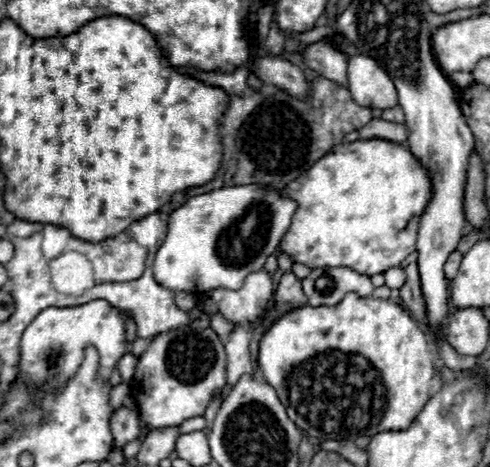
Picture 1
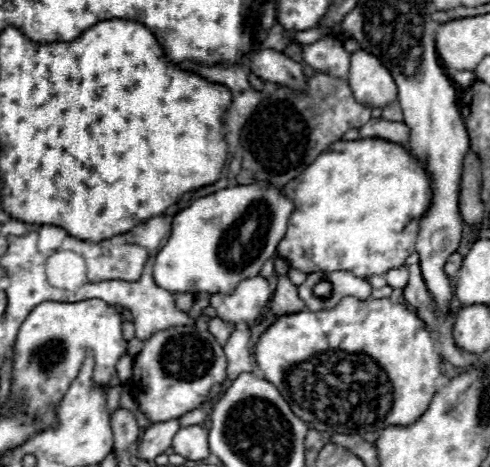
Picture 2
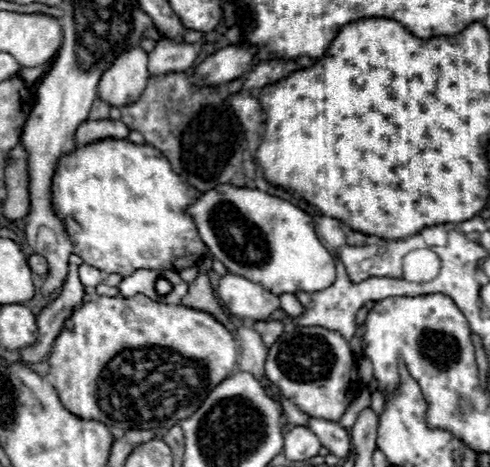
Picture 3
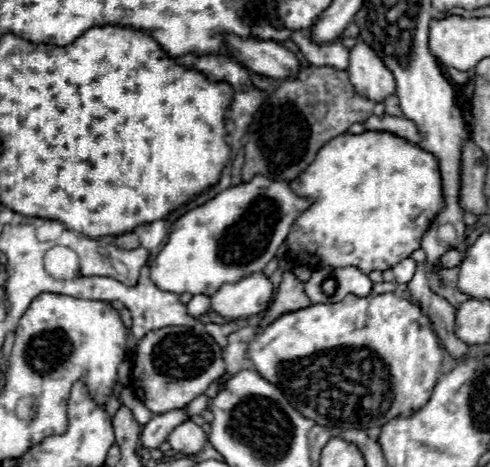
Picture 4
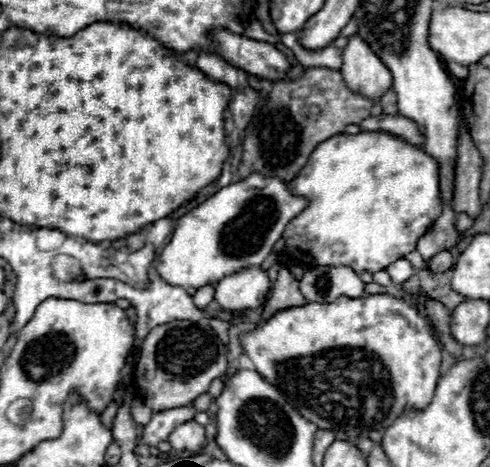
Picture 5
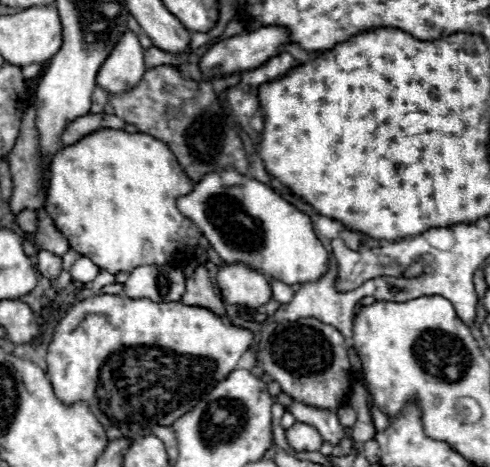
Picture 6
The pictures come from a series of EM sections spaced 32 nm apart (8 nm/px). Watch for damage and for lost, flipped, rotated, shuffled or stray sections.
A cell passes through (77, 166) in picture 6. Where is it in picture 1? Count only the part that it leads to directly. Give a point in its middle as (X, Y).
(362, 205)

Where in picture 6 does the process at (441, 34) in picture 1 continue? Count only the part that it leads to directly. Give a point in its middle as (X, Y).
(33, 36)

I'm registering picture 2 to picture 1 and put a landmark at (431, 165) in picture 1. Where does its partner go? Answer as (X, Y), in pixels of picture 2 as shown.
(427, 169)

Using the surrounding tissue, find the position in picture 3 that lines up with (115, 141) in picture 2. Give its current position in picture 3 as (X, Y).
(370, 140)

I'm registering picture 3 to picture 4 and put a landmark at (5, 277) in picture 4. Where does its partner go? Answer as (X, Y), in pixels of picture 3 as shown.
(477, 277)

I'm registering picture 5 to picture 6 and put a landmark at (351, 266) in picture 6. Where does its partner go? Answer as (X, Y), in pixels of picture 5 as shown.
(137, 268)

